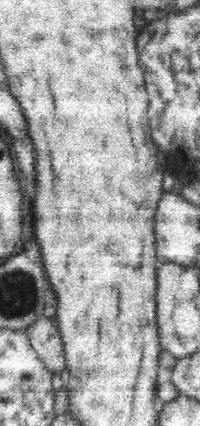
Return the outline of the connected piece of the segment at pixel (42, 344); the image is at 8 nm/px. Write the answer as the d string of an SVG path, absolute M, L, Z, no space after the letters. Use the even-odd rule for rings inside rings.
M46 316L37 317L25 330L32 347L52 375L66 369L62 338L52 320Z

